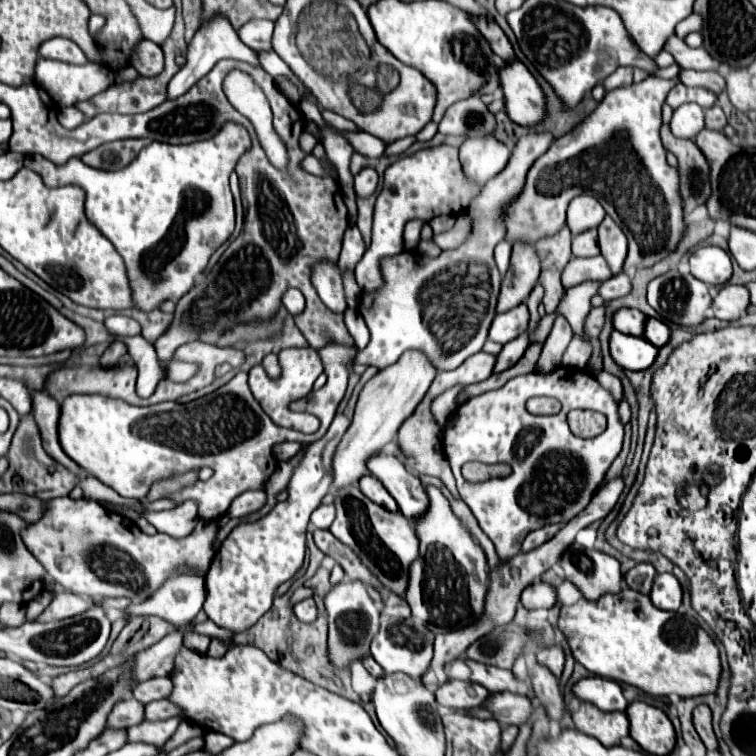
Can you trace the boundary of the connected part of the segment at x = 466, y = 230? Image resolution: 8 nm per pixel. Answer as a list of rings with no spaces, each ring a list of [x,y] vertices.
[[[464,216],[462,220],[458,220],[458,222],[452,226],[452,230],[442,232],[442,234],[436,234],[436,236],[432,238],[432,242],[434,242],[438,248],[448,250],[448,248],[460,246],[460,244],[468,238],[468,234],[470,234],[470,218]]]

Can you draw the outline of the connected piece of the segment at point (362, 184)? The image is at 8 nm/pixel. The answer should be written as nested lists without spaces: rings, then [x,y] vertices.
[[[364,168],[354,176],[354,188],[358,196],[370,196],[376,190],[378,174],[374,168]]]

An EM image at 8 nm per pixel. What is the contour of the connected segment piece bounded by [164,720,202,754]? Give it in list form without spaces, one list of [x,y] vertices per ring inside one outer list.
[[[184,720],[182,726],[178,726],[176,734],[164,744],[164,752],[168,754],[170,750],[182,746],[184,742],[188,742],[188,740],[192,740],[192,738],[196,738],[196,736],[202,736],[202,728],[196,726],[196,724],[192,724],[192,722],[188,722],[188,720]]]

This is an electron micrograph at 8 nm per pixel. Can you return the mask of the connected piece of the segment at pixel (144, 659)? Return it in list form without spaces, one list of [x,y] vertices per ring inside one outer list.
[[[178,630],[164,636],[158,644],[142,650],[134,656],[132,682],[144,682],[156,676],[168,676],[174,668],[174,656],[182,646],[182,634]]]

